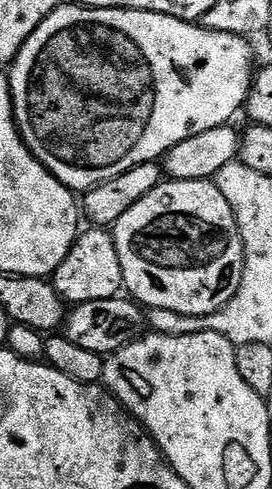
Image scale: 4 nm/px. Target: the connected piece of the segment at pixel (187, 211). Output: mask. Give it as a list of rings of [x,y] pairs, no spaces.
[[[164,180],[162,185],[158,185],[153,191],[149,191],[149,195],[145,195],[145,199],[141,199],[141,203],[129,207],[129,211],[125,211],[125,215],[121,215],[121,219],[113,227],[113,236],[117,247],[117,255],[121,259],[121,271],[123,272],[123,283],[126,292],[147,309],[164,309],[165,311],[180,313],[186,317],[208,317],[216,313],[221,307],[225,307],[225,303],[229,303],[229,299],[233,299],[233,295],[237,295],[237,291],[241,287],[241,279],[243,278],[243,240],[239,234],[233,207],[229,207],[229,199],[225,199],[225,195],[221,195],[218,184],[214,180]]]

